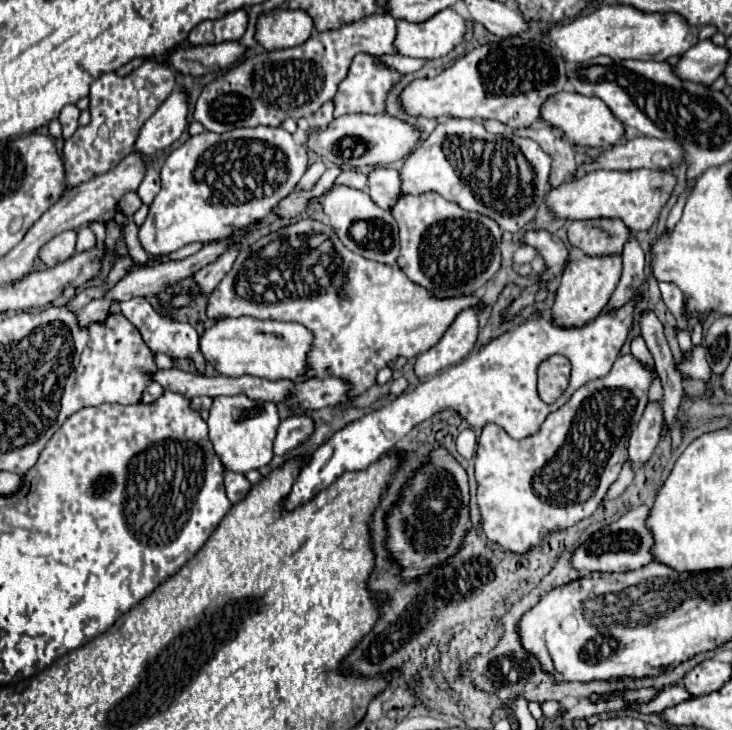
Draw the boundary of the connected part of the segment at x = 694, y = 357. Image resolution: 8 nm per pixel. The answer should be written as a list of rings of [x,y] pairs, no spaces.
[[[693,346],[691,356],[683,356],[683,360],[675,362],[675,368],[679,368],[683,378],[697,378],[697,380],[709,380],[711,378],[711,368],[705,360],[705,348],[703,346]]]

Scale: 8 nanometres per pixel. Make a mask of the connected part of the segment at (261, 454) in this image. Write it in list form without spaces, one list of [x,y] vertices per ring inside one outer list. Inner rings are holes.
[[[243,394],[217,396],[209,414],[209,438],[223,466],[231,472],[247,474],[249,470],[263,468],[273,458],[273,440],[279,426],[279,410],[275,402],[251,400]]]

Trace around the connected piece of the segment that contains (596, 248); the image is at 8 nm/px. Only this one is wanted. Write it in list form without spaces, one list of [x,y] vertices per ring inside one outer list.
[[[577,220],[569,226],[571,246],[581,248],[587,256],[621,256],[623,246],[629,242],[629,228],[621,220]]]

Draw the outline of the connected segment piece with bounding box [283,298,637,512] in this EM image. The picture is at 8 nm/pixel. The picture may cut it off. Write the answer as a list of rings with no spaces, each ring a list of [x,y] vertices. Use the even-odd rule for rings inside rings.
[[[637,298],[615,312],[601,312],[583,328],[567,330],[555,326],[549,318],[531,318],[515,330],[491,338],[481,346],[479,352],[467,356],[463,362],[449,366],[441,374],[427,378],[423,384],[397,396],[383,408],[377,408],[337,430],[313,454],[309,454],[307,464],[301,466],[291,492],[283,498],[283,508],[289,512],[313,500],[315,494],[331,486],[343,472],[369,468],[381,458],[381,454],[391,450],[395,442],[409,434],[417,424],[447,408],[457,410],[461,418],[465,418],[473,428],[483,428],[487,422],[495,422],[503,426],[511,438],[517,440],[535,434],[545,416],[563,406],[579,386],[601,378],[611,370],[631,330],[635,302]],[[553,354],[563,354],[571,362],[569,388],[563,392],[563,396],[559,396],[559,400],[555,400],[555,404],[543,404],[537,394],[537,368]]]

